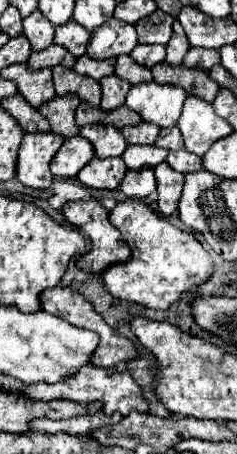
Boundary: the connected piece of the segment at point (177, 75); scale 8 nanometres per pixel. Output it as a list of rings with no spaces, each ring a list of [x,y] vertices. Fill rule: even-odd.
[[[158,63],[152,67],[152,75],[156,83],[180,85],[188,95],[200,97],[206,103],[212,103],[216,93],[220,91],[218,83],[214,83],[206,71],[202,69],[188,69],[184,65],[172,67],[168,63]]]

